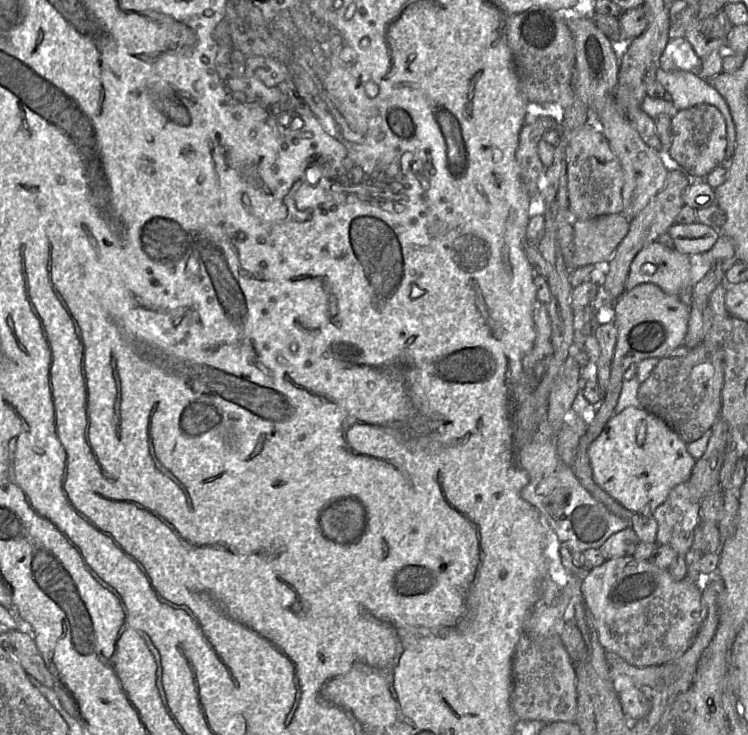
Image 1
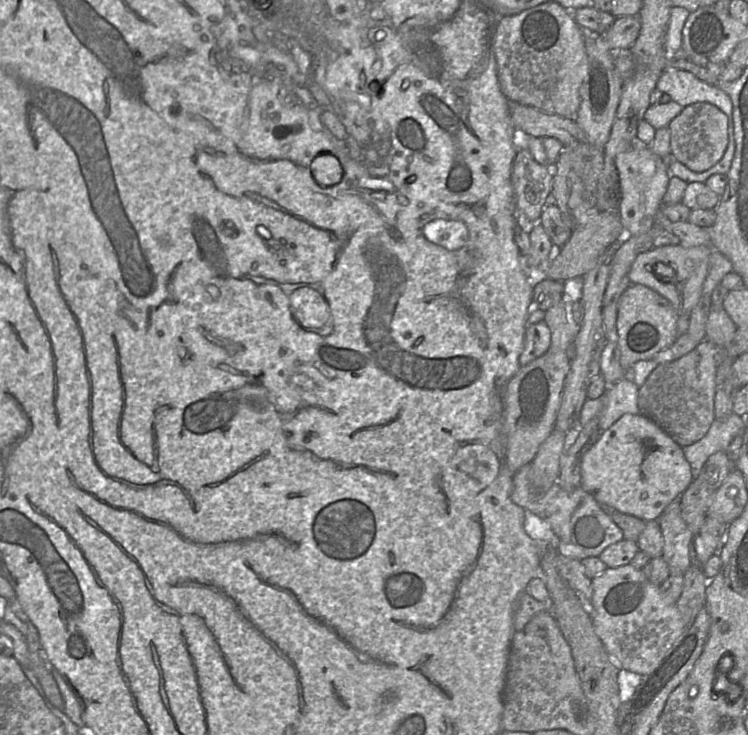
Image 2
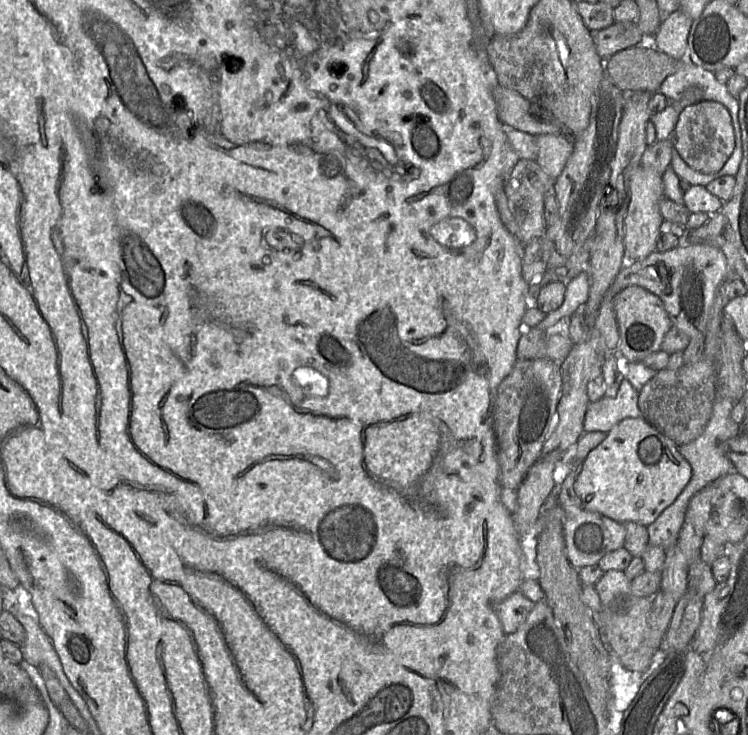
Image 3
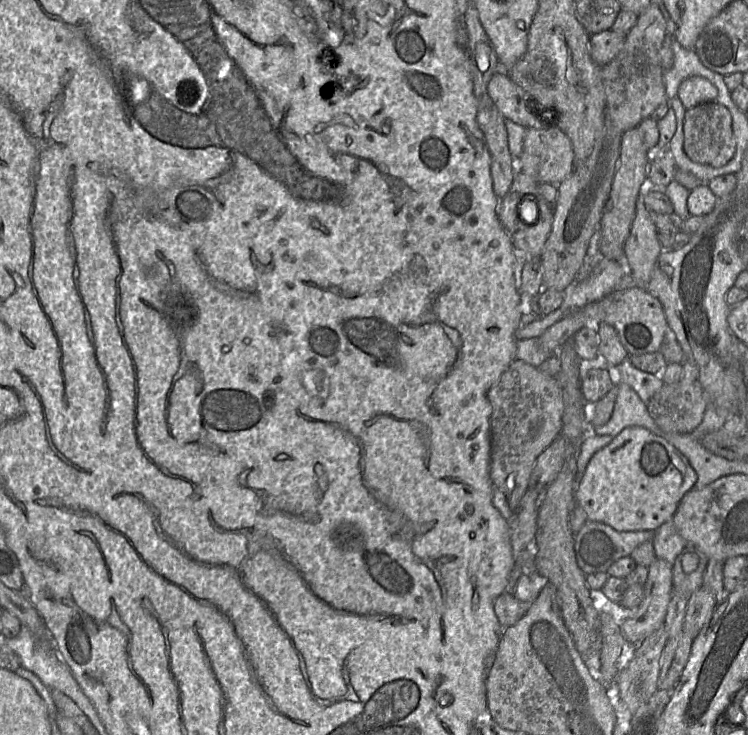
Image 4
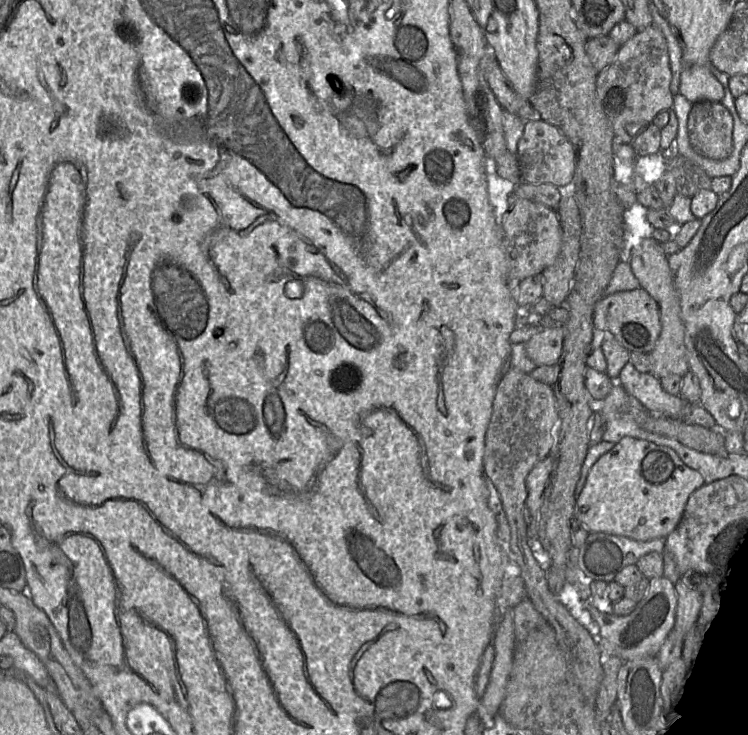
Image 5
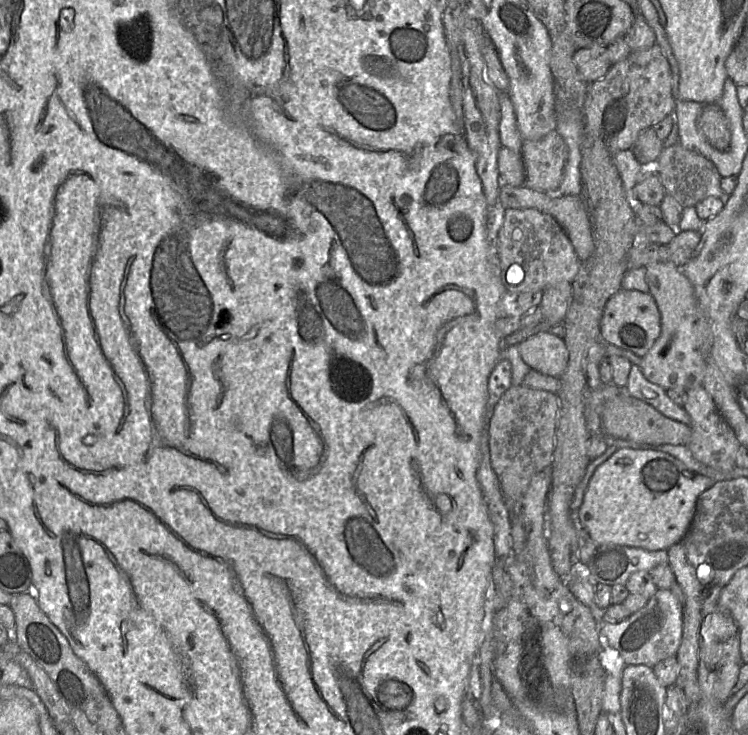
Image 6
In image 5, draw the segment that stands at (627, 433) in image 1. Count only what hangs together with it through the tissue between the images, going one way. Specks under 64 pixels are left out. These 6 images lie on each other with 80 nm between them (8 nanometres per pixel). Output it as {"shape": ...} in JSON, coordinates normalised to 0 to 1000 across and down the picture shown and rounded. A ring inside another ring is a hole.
{"shape":[[[845,595],[832,596],[791,634],[770,679],[770,702],[787,725],[806,724],[852,736],[890,733],[906,716],[922,673],[944,660],[939,646],[920,635],[898,611]]]}

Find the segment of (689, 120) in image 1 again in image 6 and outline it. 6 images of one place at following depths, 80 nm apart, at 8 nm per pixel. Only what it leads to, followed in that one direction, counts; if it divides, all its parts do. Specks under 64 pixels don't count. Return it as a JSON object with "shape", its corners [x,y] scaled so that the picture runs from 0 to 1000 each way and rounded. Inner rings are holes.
{"shape":[[[959,140],[941,141],[932,162],[932,177],[941,190],[959,204],[971,204],[977,178],[972,159]]]}

